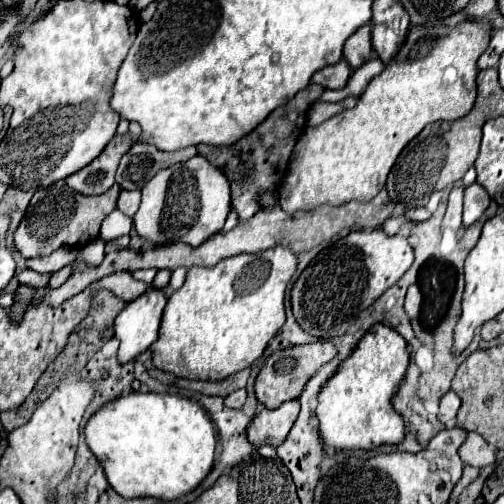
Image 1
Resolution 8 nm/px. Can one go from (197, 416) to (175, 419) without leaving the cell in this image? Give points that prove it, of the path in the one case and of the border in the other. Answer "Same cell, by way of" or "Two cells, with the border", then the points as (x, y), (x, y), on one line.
Same cell, by way of (187, 426)

